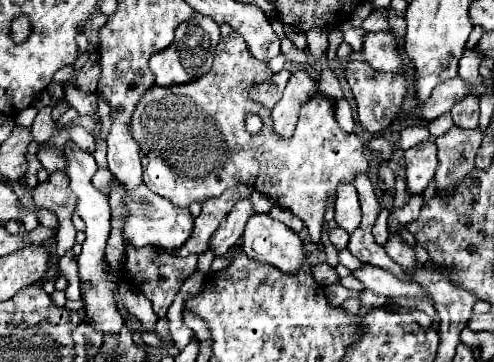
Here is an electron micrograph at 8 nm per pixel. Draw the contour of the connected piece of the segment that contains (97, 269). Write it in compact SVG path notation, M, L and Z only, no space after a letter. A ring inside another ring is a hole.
M71 144L65 150L65 156L69 158L69 168L67 168L67 178L69 178L69 186L71 192L77 196L77 214L85 220L87 228L85 228L85 242L83 242L83 250L77 258L77 266L79 266L79 280L81 280L81 298L85 302L85 324L103 332L103 336L119 336L119 330L123 326L127 326L125 316L121 314L121 310L117 308L117 298L115 298L115 290L121 282L117 270L113 270L109 266L109 262L105 260L105 244L109 238L109 218L111 218L111 208L109 208L109 198L93 186L93 174L99 170L95 158L87 152L83 152L77 144Z

